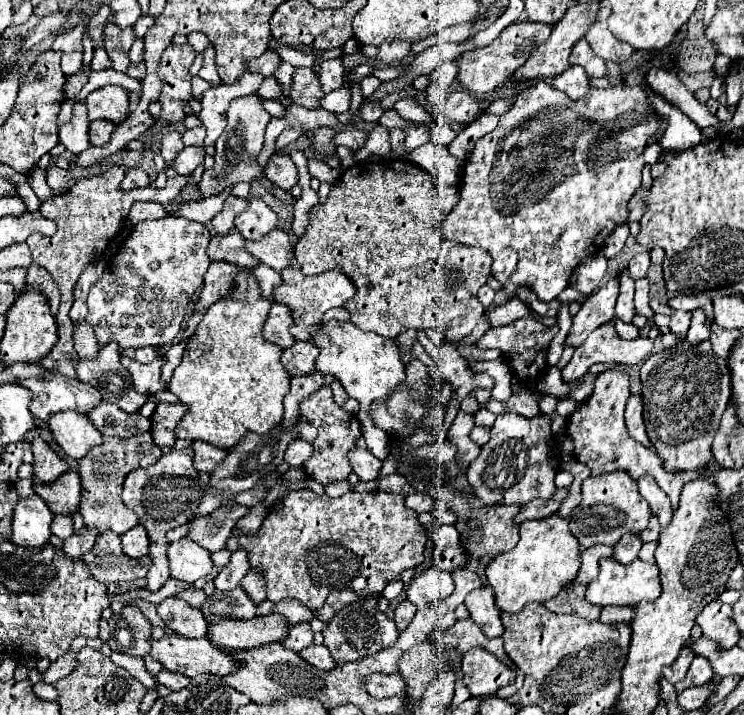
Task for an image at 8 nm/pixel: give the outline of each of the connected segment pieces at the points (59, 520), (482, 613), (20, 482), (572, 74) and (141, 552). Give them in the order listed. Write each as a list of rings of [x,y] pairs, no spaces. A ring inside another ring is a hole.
[[[54,516],[52,534],[56,534],[60,540],[68,540],[68,538],[74,534],[74,530],[72,530],[72,520],[70,520],[70,518],[64,518],[64,516]]]
[[[484,586],[480,590],[472,590],[466,596],[464,606],[468,608],[470,618],[480,626],[480,630],[486,636],[498,636],[500,632],[504,632],[504,628],[500,624],[500,610],[494,604],[492,588]]]
[[[18,479],[14,482],[14,488],[20,498],[27,499],[35,494],[32,487],[32,479]]]
[[[570,66],[566,72],[556,76],[552,80],[552,84],[554,84],[554,88],[562,90],[564,94],[568,94],[572,100],[578,100],[578,98],[586,96],[588,90],[592,88],[584,68],[580,68],[580,66]]]
[[[140,524],[132,530],[128,530],[126,534],[120,536],[122,540],[122,548],[124,548],[124,554],[130,556],[130,558],[142,558],[142,556],[148,556],[148,534],[146,534],[146,528]]]

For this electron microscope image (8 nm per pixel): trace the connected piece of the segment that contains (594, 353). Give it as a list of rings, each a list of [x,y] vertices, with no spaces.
[[[610,320],[590,332],[584,344],[574,350],[572,360],[562,370],[566,382],[580,380],[596,362],[640,364],[652,354],[652,340],[622,340],[616,332],[616,322]]]

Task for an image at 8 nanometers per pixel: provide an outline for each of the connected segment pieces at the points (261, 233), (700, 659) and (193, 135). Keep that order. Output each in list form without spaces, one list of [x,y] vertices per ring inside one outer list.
[[[250,200],[248,210],[236,216],[236,228],[246,240],[262,240],[266,234],[278,228],[280,218],[262,200]]]
[[[694,656],[692,664],[690,664],[690,668],[688,668],[686,678],[680,680],[680,682],[676,682],[674,688],[676,688],[676,692],[680,694],[682,690],[686,690],[686,688],[690,688],[690,686],[700,686],[700,684],[712,680],[712,676],[714,676],[714,672],[712,672],[710,662],[708,662],[704,656]]]
[[[204,126],[186,130],[184,132],[184,144],[186,146],[202,146],[204,144],[204,136],[206,136],[206,128]]]

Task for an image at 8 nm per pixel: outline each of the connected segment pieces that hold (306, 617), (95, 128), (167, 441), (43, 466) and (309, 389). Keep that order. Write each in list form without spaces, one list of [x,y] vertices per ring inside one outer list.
[[[264,600],[258,606],[258,616],[266,616],[266,614],[282,614],[288,622],[288,626],[296,626],[302,622],[310,622],[312,620],[312,612],[308,608],[304,608],[304,604],[300,604],[298,600],[282,600],[282,602],[270,602]]]
[[[96,120],[90,124],[90,140],[92,146],[104,146],[114,132],[114,124],[108,120]]]
[[[174,402],[174,404],[158,404],[150,422],[152,422],[152,434],[154,442],[160,448],[174,448],[176,444],[176,424],[184,418],[184,404]]]
[[[42,438],[32,440],[32,452],[34,478],[38,478],[42,484],[52,484],[60,474],[68,470],[68,464],[62,458],[58,458],[58,454]]]
[[[308,374],[308,376],[292,376],[292,384],[290,384],[290,392],[284,398],[284,420],[282,423],[286,426],[292,426],[298,418],[298,406],[300,402],[310,396],[312,392],[316,392],[322,386],[330,386],[334,382],[334,376],[328,374]]]

